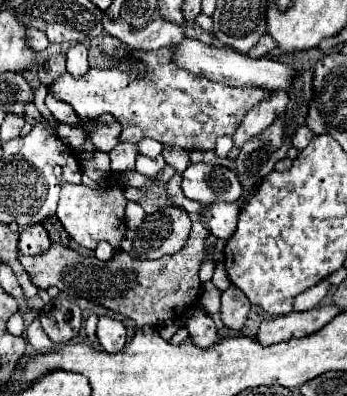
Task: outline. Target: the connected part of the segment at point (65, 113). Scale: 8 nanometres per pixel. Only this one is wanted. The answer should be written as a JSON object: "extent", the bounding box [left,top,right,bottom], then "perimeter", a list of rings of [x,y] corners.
{"extent":[45,94,79,126],"perimeter":[[[49,94],[47,100],[45,100],[45,104],[47,104],[47,108],[53,112],[53,116],[55,116],[61,124],[69,124],[69,126],[77,126],[77,124],[79,124],[79,118],[77,118],[75,110],[73,110],[67,102],[61,102],[61,100],[57,100],[57,98],[53,98],[53,96]]]}

